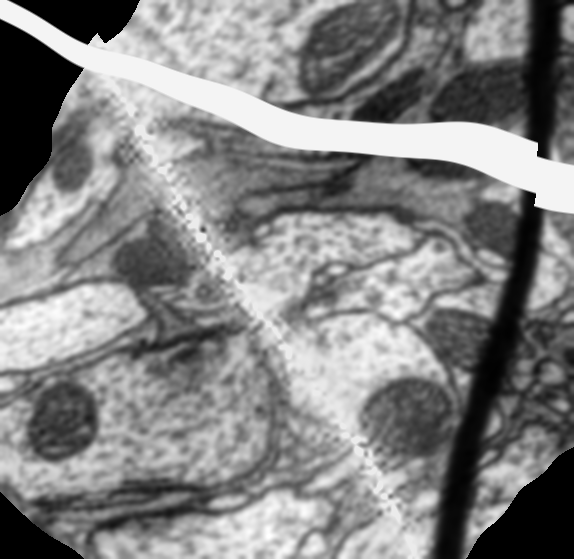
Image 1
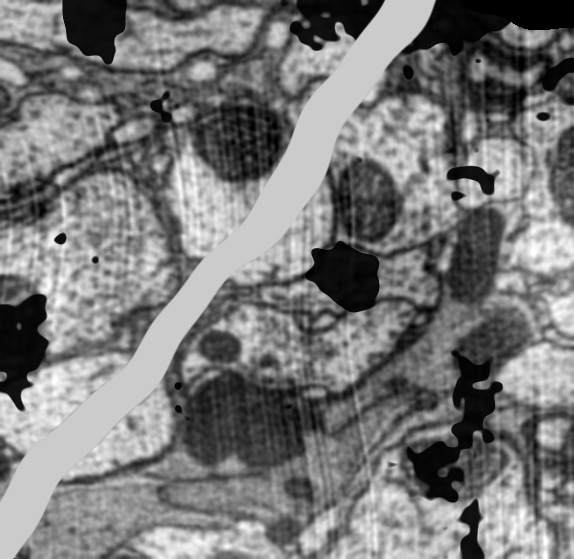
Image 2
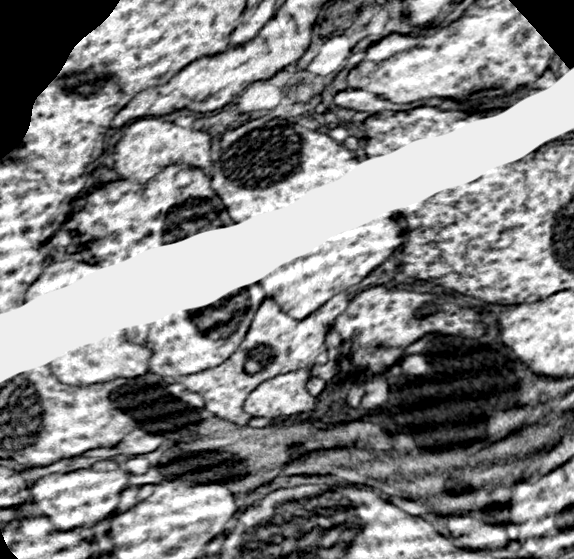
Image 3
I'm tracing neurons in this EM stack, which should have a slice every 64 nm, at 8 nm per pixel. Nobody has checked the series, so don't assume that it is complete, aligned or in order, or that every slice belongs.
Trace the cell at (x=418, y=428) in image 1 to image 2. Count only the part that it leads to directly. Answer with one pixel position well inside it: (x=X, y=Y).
(x=237, y=192)

